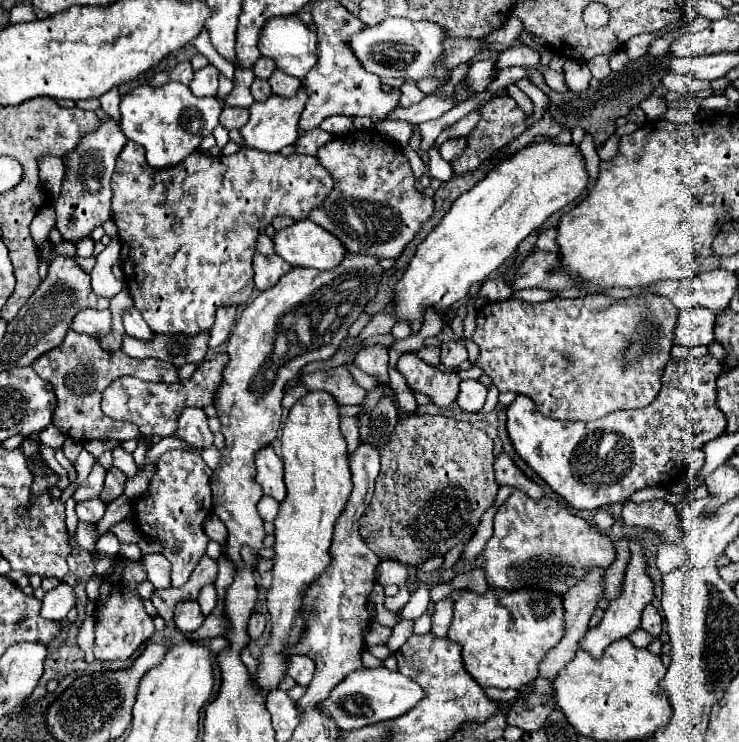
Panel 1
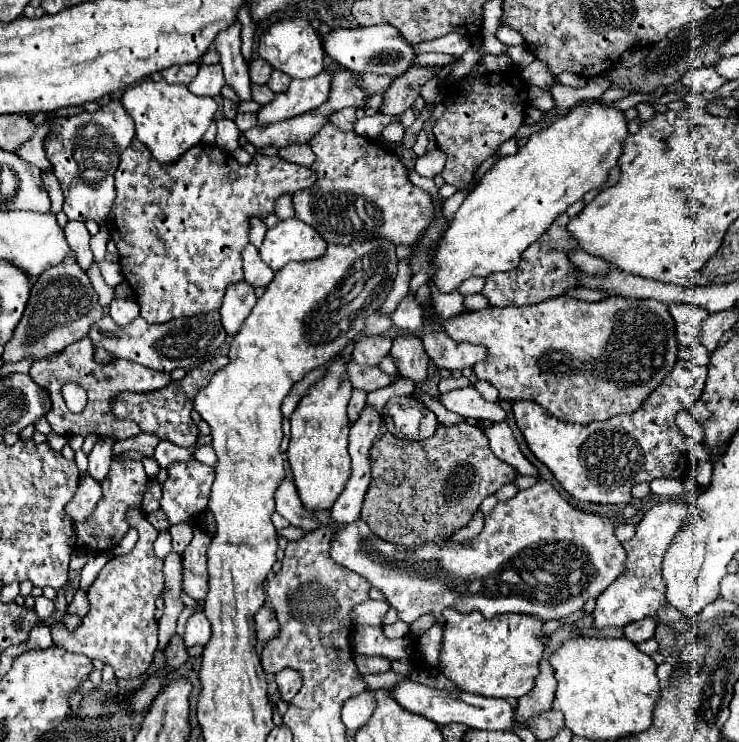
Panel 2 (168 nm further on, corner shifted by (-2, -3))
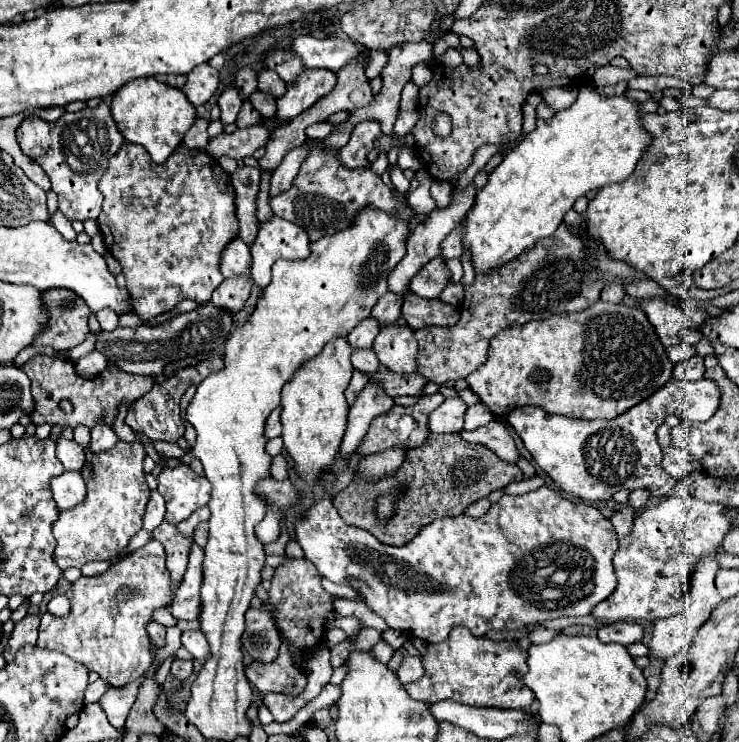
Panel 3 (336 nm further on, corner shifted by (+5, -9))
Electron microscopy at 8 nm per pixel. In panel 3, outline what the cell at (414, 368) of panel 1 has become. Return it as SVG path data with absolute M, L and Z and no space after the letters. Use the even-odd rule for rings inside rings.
M385 325L375 337L373 351L377 359L395 373L415 373L417 371L417 341L413 329L407 325Z

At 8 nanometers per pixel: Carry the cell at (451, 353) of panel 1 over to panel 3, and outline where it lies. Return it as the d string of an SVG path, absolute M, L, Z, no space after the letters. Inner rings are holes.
M559 225L559 229L551 235L539 241L531 253L523 253L515 265L507 265L503 273L495 273L495 277L475 277L475 283L465 287L465 301L469 307L461 309L461 321L453 327L425 327L415 331L415 339L419 341L419 373L433 383L445 383L445 381L455 381L461 377L467 377L473 373L479 365L485 363L487 349L491 337L495 337L499 331L507 329L507 325L523 325L531 319L547 319L555 313L573 313L573 311L583 311L585 307L593 305L599 301L599 293L603 285L607 283L617 283L619 277L623 279L633 279L633 277L645 277L643 273L635 271L631 265L623 261L611 259L605 249L595 243L595 239L585 237L585 245L579 237L575 237L567 225Z

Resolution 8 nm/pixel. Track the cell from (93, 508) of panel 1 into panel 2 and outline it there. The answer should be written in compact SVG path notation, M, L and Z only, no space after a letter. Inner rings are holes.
M84 473L78 479L74 497L66 503L66 513L72 517L72 521L80 523L90 515L90 511L94 511L100 497L102 497L100 483L96 479L92 479L88 473Z

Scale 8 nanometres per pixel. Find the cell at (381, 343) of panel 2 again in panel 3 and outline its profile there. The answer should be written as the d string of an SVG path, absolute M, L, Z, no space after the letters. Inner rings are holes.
M369 317L367 321L361 321L349 335L347 341L353 349L373 349L373 341L379 333L379 325L373 317Z

